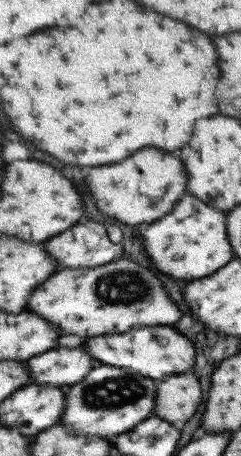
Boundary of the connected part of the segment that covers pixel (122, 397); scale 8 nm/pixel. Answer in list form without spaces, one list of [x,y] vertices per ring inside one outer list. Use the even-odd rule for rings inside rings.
[[[99,365],[83,381],[72,384],[65,392],[65,411],[60,424],[68,430],[86,436],[113,438],[135,429],[153,417],[157,399],[157,381],[131,370]]]

